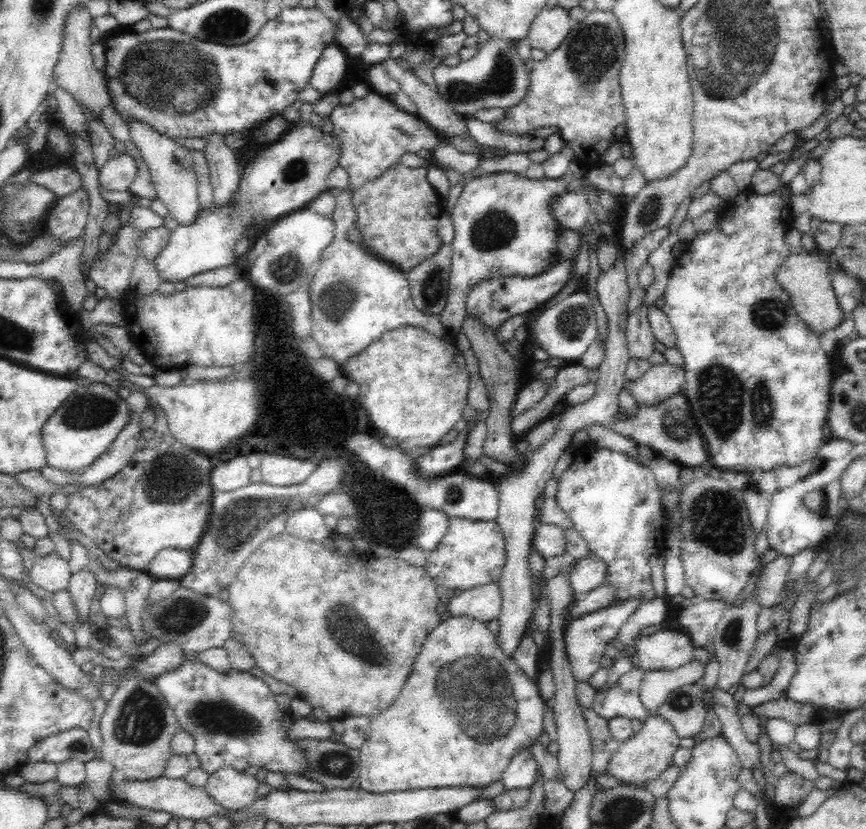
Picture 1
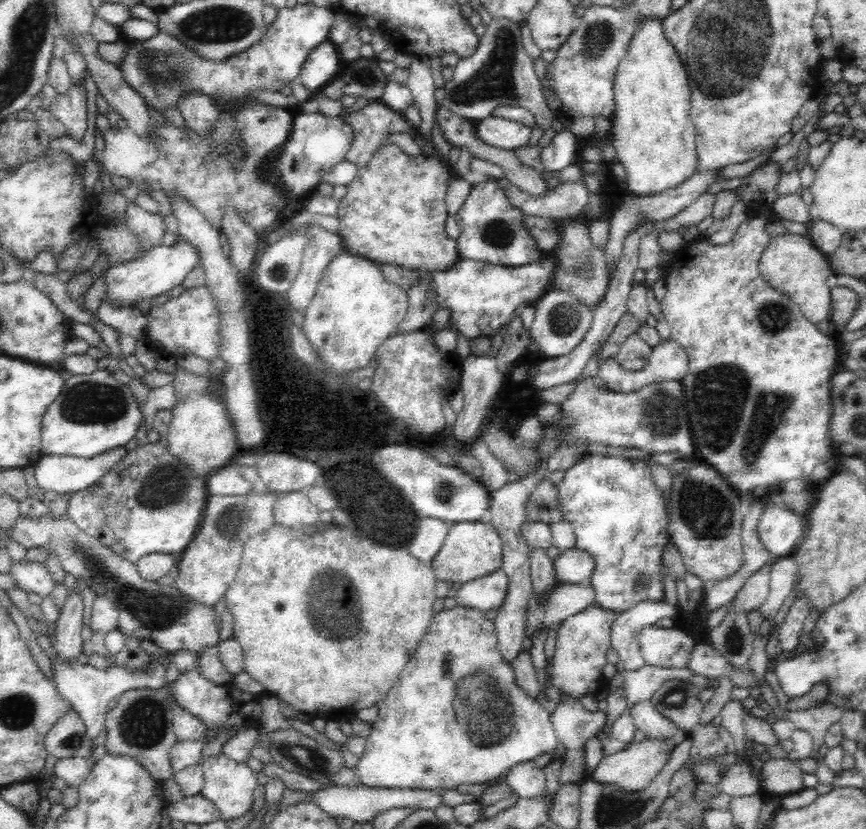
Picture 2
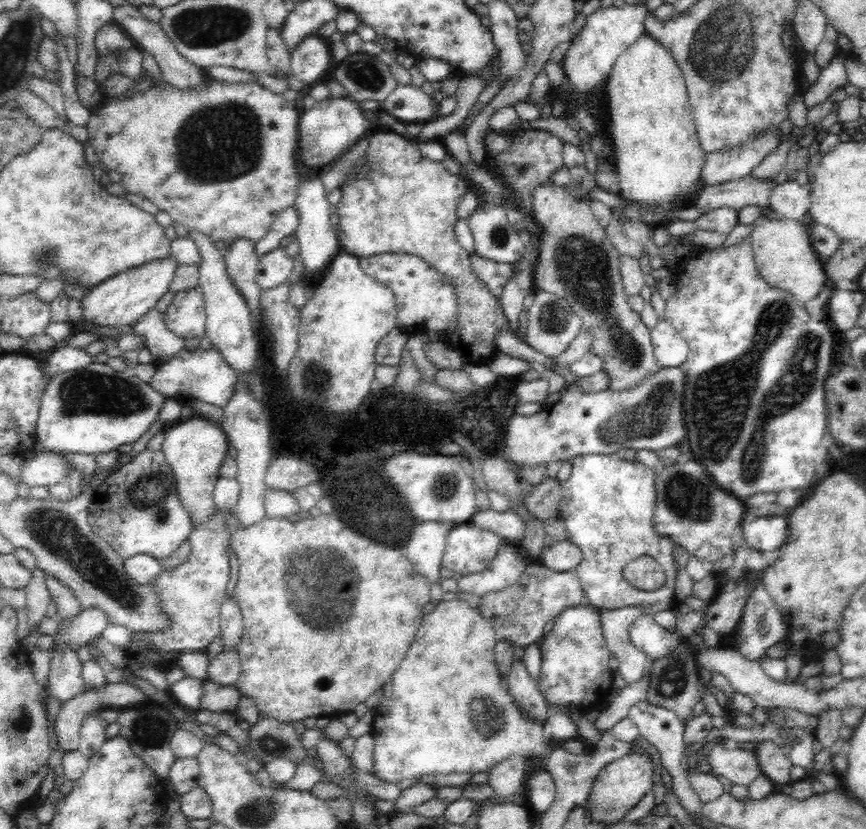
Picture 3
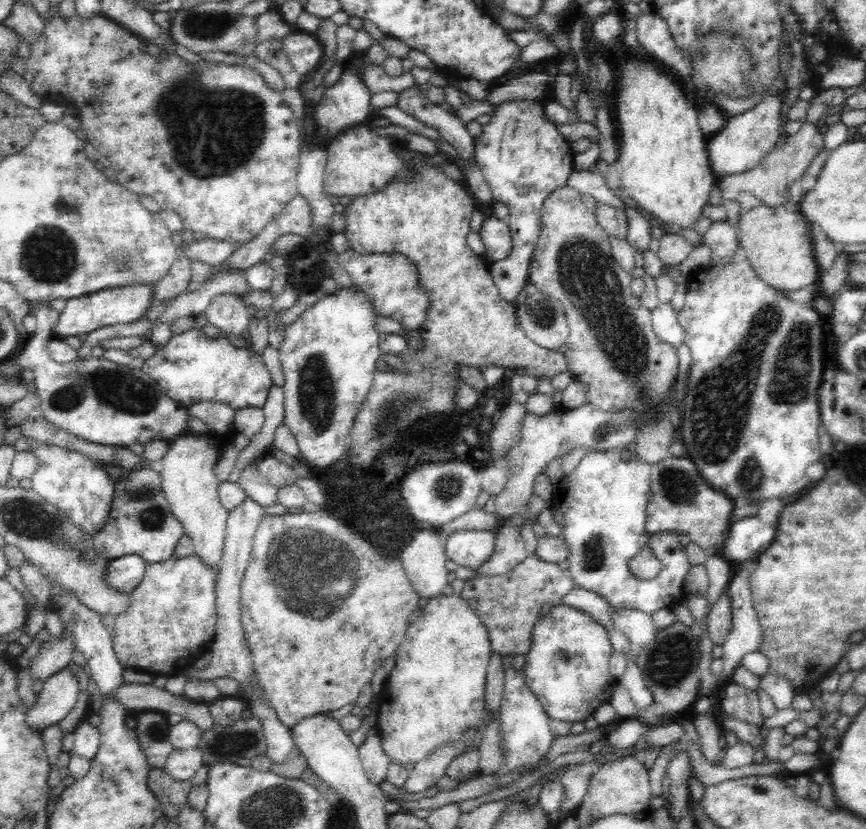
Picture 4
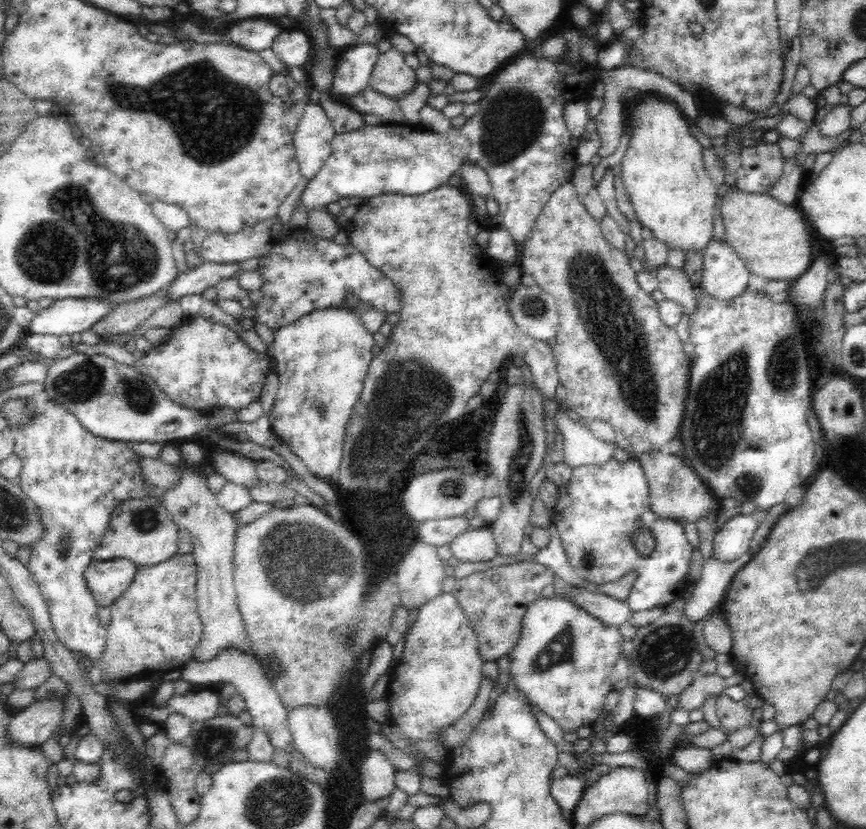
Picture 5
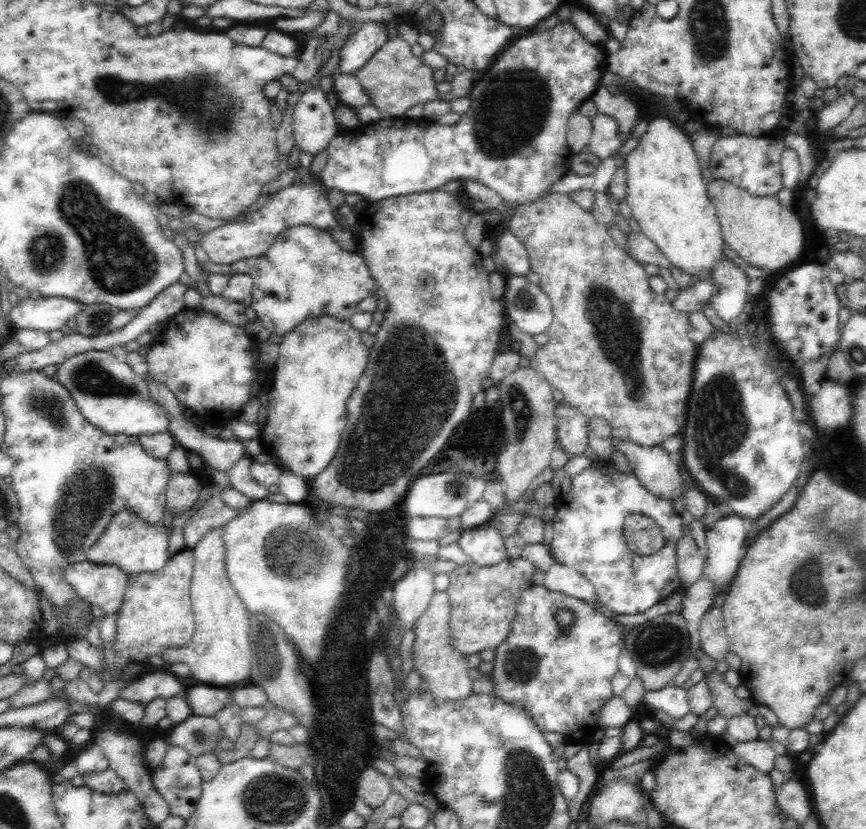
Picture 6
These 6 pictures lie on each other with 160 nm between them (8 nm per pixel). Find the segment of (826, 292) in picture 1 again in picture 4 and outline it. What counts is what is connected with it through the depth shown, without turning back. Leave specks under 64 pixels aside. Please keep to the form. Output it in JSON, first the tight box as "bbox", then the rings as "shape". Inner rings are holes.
{"bbox":[736,203,820,294],"shape":[[[762,203],[748,211],[741,211],[740,221],[736,224],[737,238],[741,248],[745,251],[744,258],[749,261],[754,272],[765,284],[772,286],[775,290],[784,291],[786,294],[790,291],[804,289],[806,286],[817,286],[820,272],[815,260],[809,224],[800,210],[790,210],[784,205],[771,207]]]}

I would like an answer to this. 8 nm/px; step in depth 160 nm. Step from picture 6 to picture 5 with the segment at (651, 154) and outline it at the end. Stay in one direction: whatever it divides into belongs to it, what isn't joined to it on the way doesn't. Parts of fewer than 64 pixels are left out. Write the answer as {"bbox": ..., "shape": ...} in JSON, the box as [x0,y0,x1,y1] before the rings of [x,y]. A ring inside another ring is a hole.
{"bbox":[621,93,717,254],"shape":[[[655,93],[641,94],[639,102],[630,112],[631,137],[629,148],[621,160],[621,177],[637,219],[642,228],[649,228],[655,240],[667,244],[670,250],[678,248],[686,254],[692,250],[703,253],[713,239],[715,210],[717,208],[717,190],[711,176],[706,171],[702,159],[702,145],[690,133],[688,125],[691,119],[685,117],[676,104]]]}

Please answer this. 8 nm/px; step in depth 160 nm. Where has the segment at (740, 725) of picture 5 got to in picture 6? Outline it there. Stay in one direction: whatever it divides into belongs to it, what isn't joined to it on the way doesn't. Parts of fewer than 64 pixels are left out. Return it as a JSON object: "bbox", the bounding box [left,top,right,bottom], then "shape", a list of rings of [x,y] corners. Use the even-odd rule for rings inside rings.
{"bbox":[704,670,755,720],"shape":[[[717,670],[706,673],[704,679],[708,681],[710,694],[713,699],[713,707],[718,711],[718,715],[724,717],[725,720],[747,714],[750,708],[755,704],[753,698],[738,699],[736,697],[735,688],[726,682],[722,673]]]}

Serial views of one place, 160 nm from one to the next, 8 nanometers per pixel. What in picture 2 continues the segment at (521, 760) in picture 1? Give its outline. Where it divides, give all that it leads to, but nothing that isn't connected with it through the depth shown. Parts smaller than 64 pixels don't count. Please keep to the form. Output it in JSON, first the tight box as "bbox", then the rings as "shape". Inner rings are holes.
{"bbox":[505,760,546,798],"shape":[[[533,760],[516,764],[508,771],[505,784],[517,793],[518,798],[546,796],[546,775]]]}

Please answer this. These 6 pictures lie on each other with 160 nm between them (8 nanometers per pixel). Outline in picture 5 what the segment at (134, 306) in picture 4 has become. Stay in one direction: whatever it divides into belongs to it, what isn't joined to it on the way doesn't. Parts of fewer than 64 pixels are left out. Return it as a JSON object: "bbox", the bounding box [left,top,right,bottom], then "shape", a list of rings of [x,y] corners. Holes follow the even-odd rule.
{"bbox":[25,297,113,334],"shape":[[[75,297],[56,300],[48,308],[34,312],[34,317],[25,329],[36,334],[76,334],[90,329],[110,312],[113,304],[100,298]]]}

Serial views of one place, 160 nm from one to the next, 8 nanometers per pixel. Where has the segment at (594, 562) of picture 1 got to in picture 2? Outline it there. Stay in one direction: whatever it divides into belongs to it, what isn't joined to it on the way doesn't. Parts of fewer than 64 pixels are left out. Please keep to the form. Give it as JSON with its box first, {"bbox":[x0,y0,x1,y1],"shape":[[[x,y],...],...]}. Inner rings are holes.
{"bbox":[554,547,594,584],"shape":[[[578,547],[562,551],[554,560],[555,576],[562,584],[588,582],[594,572],[594,559]]]}

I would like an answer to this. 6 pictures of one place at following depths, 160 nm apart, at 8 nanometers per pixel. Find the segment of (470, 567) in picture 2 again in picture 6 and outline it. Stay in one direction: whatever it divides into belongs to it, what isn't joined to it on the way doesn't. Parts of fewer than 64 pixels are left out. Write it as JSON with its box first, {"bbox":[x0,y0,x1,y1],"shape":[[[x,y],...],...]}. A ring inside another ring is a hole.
{"bbox":[459,524,508,566],"shape":[[[490,524],[464,530],[459,545],[469,560],[480,566],[492,566],[508,558],[504,538]]]}

